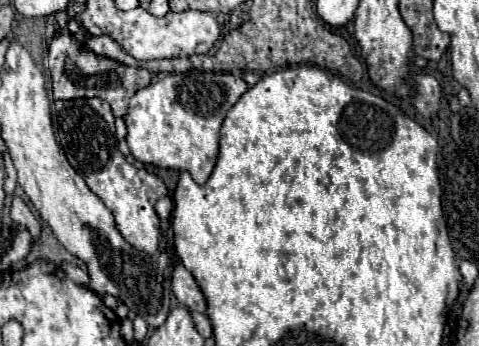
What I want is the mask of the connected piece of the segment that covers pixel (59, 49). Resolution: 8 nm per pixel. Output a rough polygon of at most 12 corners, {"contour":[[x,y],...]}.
{"contour":[[57,35],[45,57],[53,99],[101,97],[115,117],[151,83],[147,69]]}

